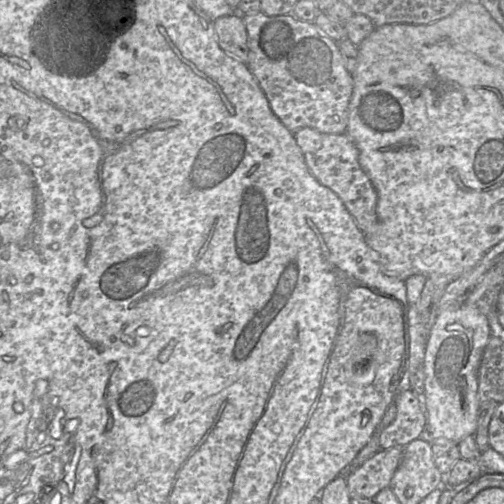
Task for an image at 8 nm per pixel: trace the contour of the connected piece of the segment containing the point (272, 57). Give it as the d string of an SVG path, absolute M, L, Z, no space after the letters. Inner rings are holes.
M259 11L243 15L243 20L248 36L248 68L278 120L290 132L310 127L323 133L345 134L354 81L345 67L338 42L321 33L313 22L299 20L292 14L270 16Z

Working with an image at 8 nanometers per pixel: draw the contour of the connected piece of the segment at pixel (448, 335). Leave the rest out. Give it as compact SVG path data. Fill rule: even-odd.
M463 304L441 307L429 331L424 358L424 397L426 430L423 440L450 440L460 442L467 436L473 436L477 430L480 400L478 396L478 370L483 351L492 337L488 319L477 308Z

